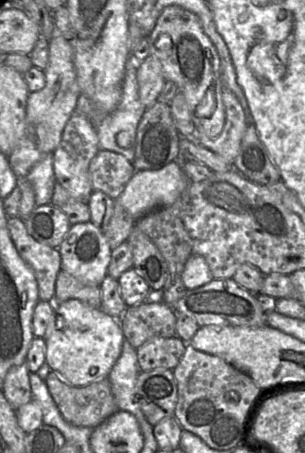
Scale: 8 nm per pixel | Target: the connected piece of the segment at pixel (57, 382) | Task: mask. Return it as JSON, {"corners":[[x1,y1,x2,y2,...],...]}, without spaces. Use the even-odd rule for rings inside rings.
{"corners":[[50,371,45,383,62,417,74,426,96,428,119,410,108,378,76,387]]}

